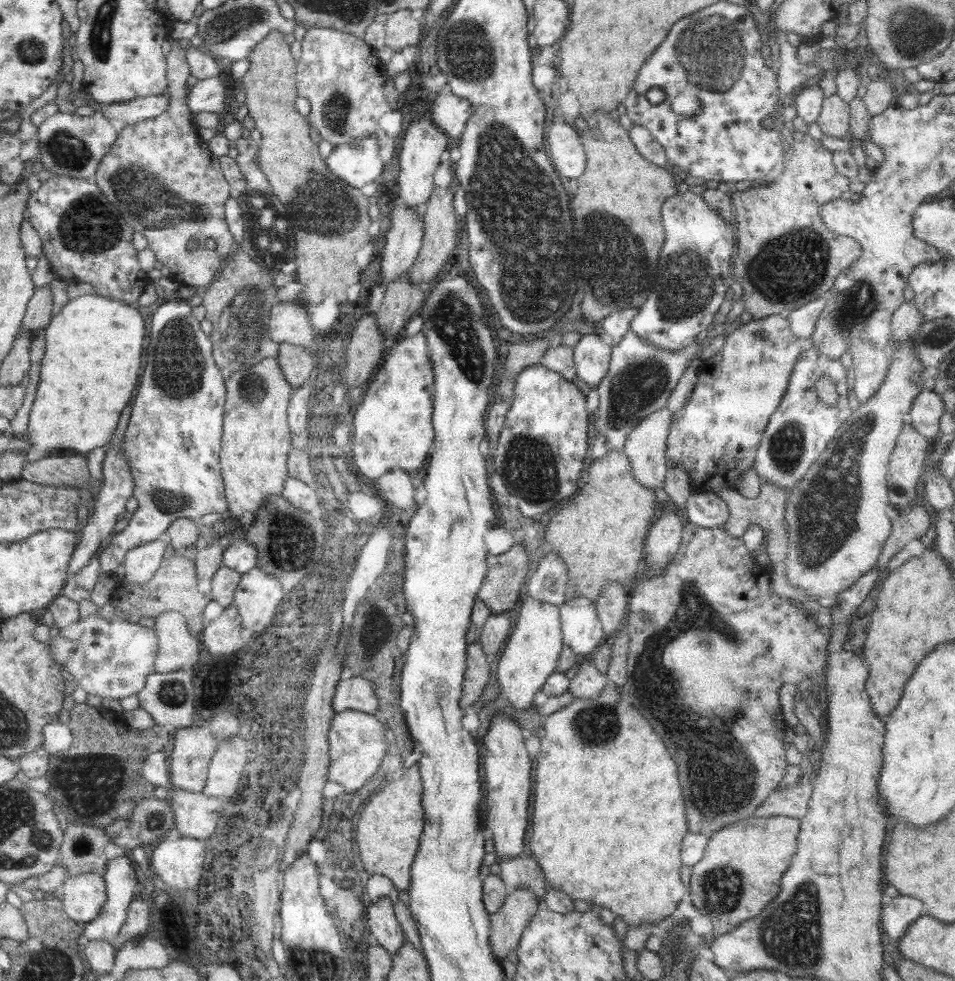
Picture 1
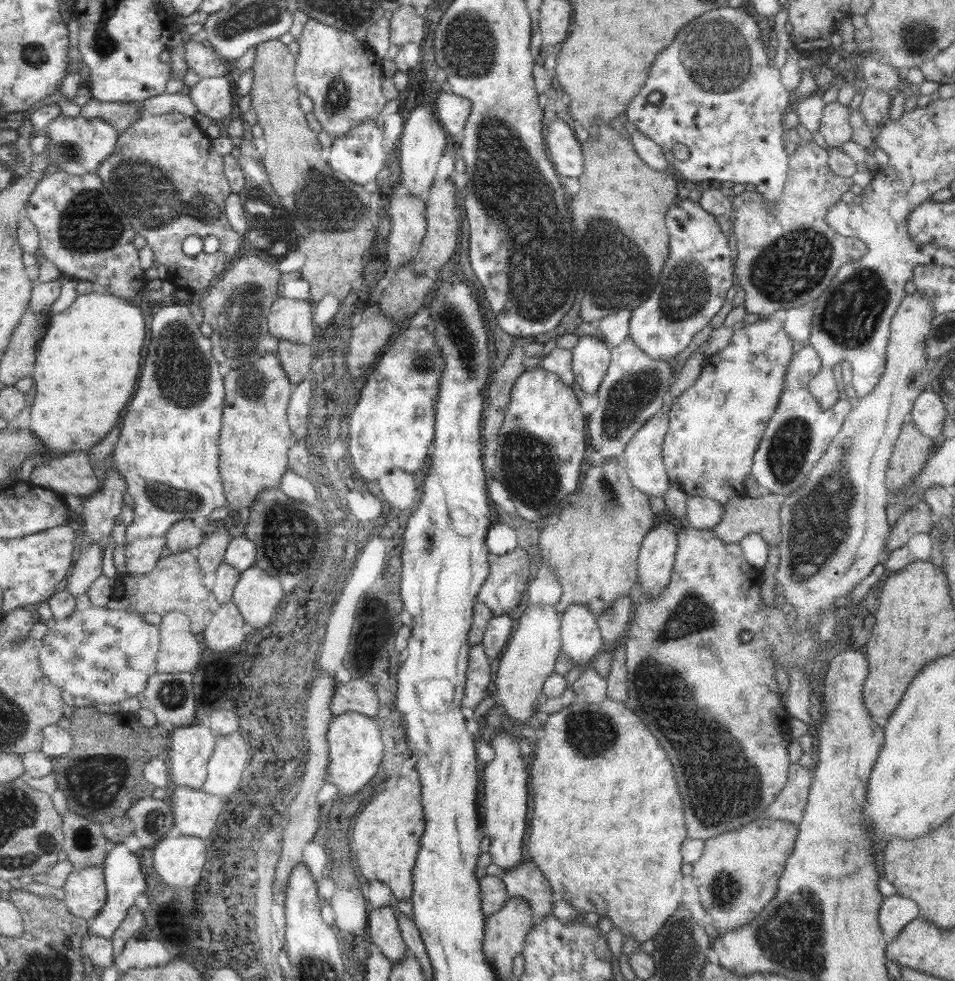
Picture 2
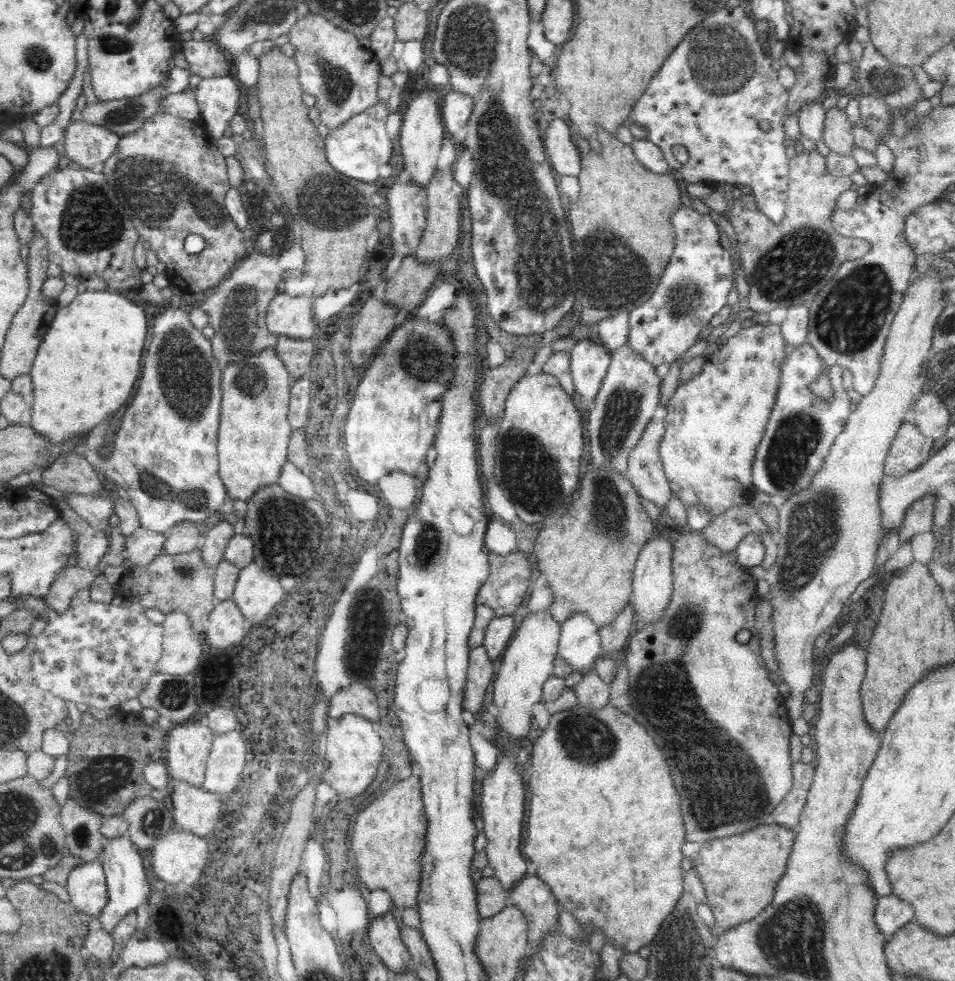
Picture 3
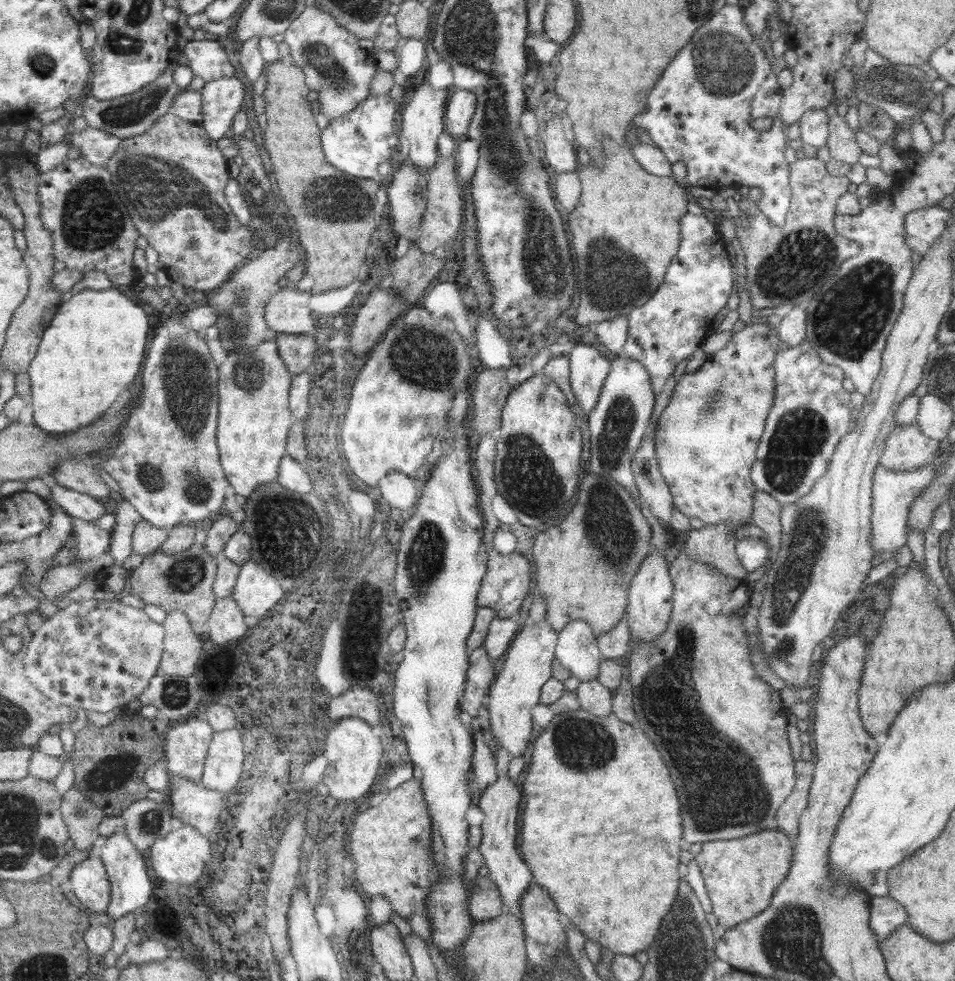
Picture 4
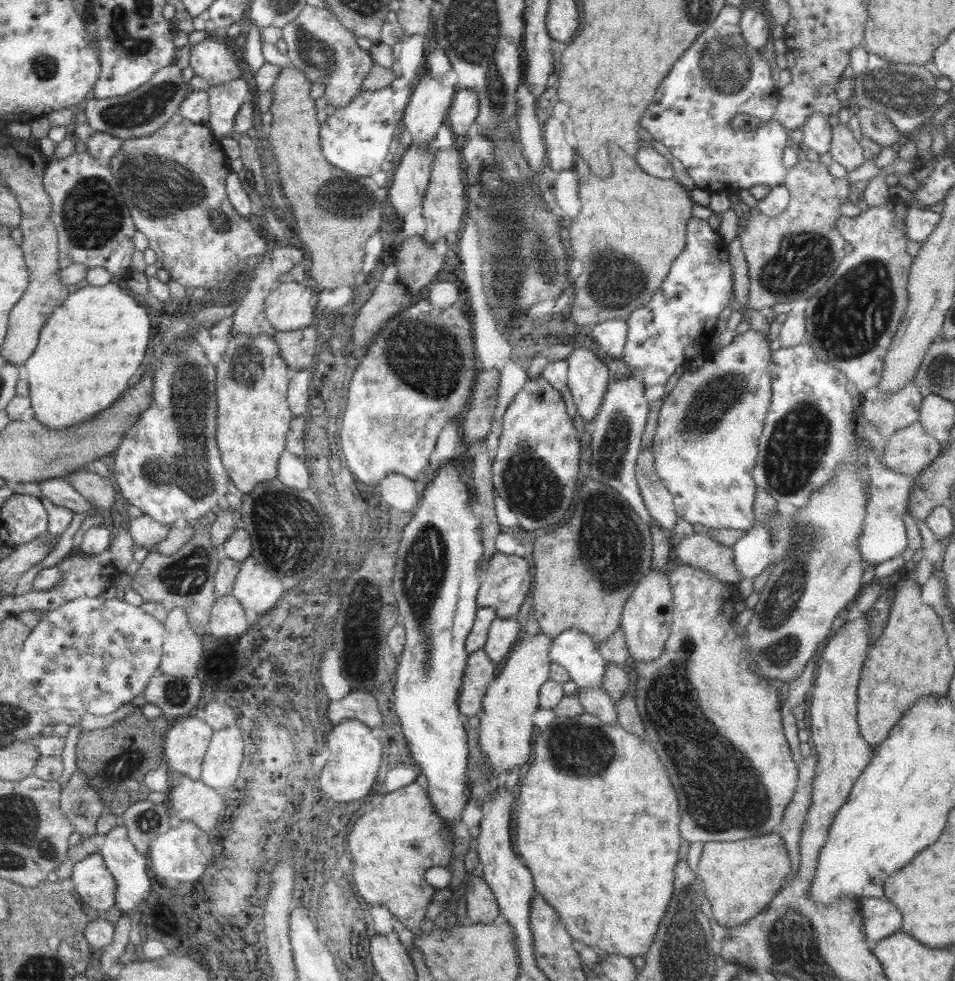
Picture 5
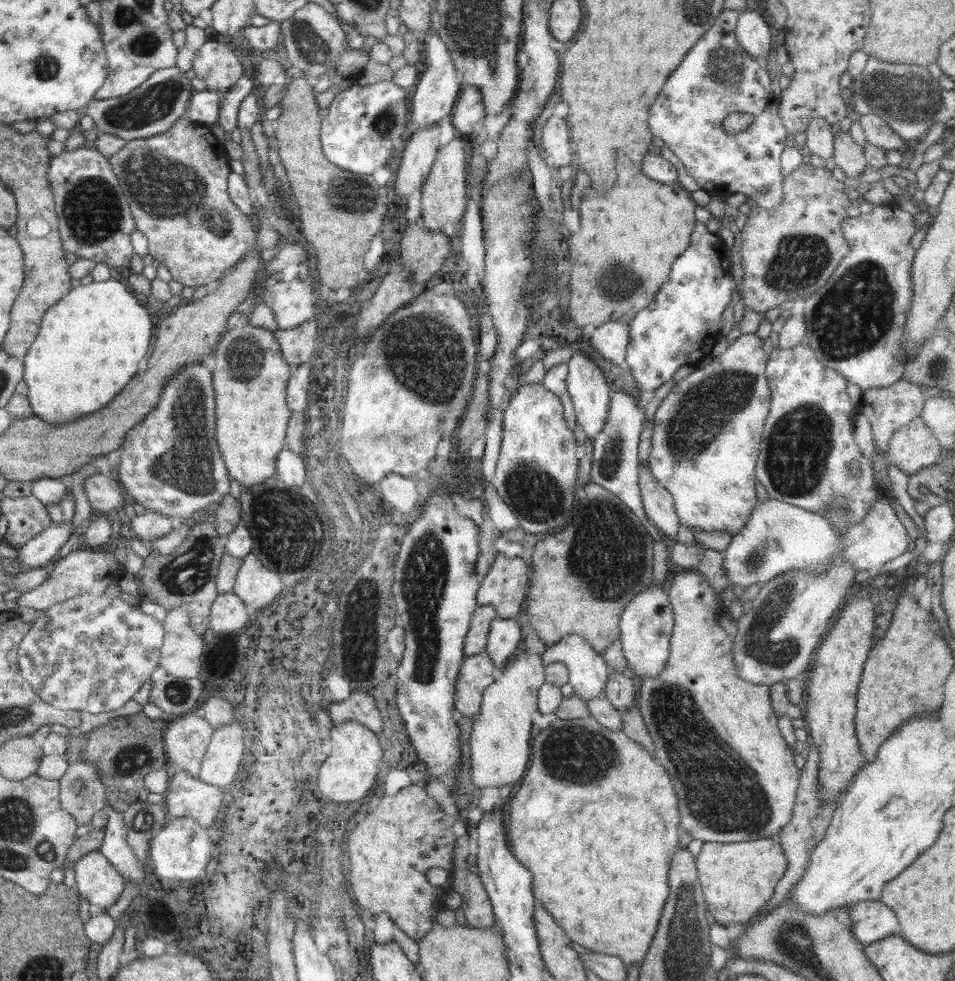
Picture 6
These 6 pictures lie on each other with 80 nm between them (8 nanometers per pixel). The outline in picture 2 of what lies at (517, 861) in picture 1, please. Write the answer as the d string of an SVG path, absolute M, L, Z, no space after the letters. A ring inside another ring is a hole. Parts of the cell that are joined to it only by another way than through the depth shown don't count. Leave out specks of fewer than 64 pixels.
M524 860L518 866L502 872L501 881L510 897L524 899L532 909L533 924L552 912L556 898L548 879L532 862Z

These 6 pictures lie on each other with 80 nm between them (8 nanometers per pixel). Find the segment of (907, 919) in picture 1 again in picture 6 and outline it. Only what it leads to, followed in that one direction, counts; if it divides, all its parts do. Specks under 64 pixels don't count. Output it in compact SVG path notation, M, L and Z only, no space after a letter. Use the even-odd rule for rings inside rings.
M863 900L849 906L851 929L862 946L898 935L901 928L892 908L882 901Z

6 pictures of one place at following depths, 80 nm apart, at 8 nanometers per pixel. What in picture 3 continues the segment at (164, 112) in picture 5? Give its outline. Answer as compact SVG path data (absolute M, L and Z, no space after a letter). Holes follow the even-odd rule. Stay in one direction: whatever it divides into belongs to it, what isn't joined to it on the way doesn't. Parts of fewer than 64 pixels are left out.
M89 75L83 78L83 94L86 96L86 105L81 111L82 120L106 127L118 136L132 134L144 122L162 110L162 102L166 98L164 83L156 88L134 98L100 101L94 95Z

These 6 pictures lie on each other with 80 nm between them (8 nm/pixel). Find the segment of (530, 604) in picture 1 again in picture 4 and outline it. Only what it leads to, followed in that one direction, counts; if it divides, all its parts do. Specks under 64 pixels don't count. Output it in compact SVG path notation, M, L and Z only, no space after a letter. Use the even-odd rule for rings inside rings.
M546 620L527 622L510 643L502 671L498 672L496 680L489 686L484 713L489 717L499 751L507 750L514 758L528 750L533 723L530 709L540 703L542 685L552 678L551 665L555 660L557 638L557 632Z

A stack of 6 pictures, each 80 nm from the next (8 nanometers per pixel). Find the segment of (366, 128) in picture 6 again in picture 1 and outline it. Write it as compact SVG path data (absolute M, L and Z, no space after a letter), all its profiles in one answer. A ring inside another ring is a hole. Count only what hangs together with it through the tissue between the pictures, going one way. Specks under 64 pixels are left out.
M374 134L348 144L339 144L325 161L335 176L354 188L378 182L384 169L378 139Z

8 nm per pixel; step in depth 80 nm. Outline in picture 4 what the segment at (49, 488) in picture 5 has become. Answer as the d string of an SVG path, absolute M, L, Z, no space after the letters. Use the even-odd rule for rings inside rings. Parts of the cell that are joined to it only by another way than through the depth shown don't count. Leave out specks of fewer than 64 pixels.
M57 482L50 486L50 490L54 502L61 506L68 515L80 518L80 520L92 523L111 509L111 505L93 499L90 495L60 486Z

